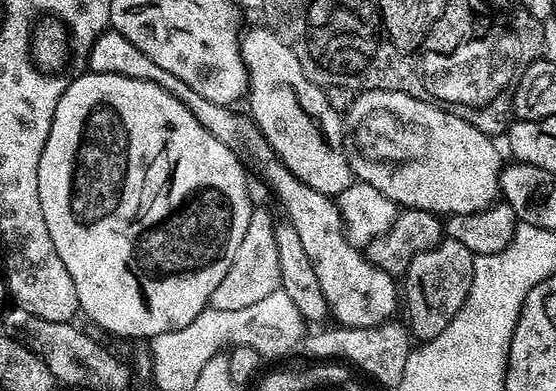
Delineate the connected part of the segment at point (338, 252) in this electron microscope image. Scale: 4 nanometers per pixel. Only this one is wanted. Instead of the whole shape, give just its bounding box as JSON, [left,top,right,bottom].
[86,29,400,327]

